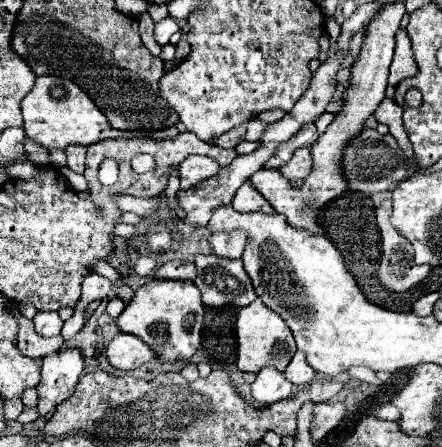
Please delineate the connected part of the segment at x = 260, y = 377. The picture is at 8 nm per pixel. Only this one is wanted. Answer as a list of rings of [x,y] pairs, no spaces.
[[[265,366],[257,374],[257,380],[251,384],[251,394],[255,402],[259,402],[261,406],[273,404],[277,400],[285,400],[291,396],[291,392],[293,392],[293,384],[289,384],[283,372],[279,372],[273,366]]]

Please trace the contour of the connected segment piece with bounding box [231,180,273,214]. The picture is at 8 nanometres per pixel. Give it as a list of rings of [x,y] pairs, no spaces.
[[[249,180],[237,190],[231,206],[237,212],[265,212],[265,214],[273,212],[273,206],[255,190],[255,186]]]

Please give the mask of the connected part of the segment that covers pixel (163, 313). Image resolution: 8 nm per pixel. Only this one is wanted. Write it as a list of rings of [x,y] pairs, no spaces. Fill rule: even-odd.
[[[151,280],[141,286],[127,308],[119,314],[117,326],[125,334],[139,336],[159,358],[161,364],[189,360],[201,346],[205,308],[199,288],[193,282]]]

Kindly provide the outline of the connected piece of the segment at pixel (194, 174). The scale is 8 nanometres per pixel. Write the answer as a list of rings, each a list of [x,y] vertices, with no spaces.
[[[189,156],[181,164],[181,190],[197,188],[201,182],[217,176],[221,166],[207,156]]]

